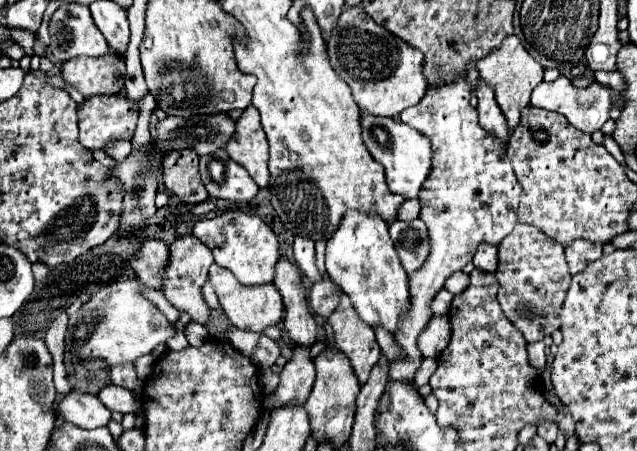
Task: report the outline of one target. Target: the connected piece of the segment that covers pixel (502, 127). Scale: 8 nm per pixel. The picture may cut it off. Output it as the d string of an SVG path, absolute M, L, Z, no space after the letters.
M479 82L477 100L479 100L477 112L479 112L481 128L487 128L489 134L493 134L501 142L505 142L509 138L509 126L505 124L505 116L501 116L501 108L497 106L497 102L493 98L493 90L483 82Z

